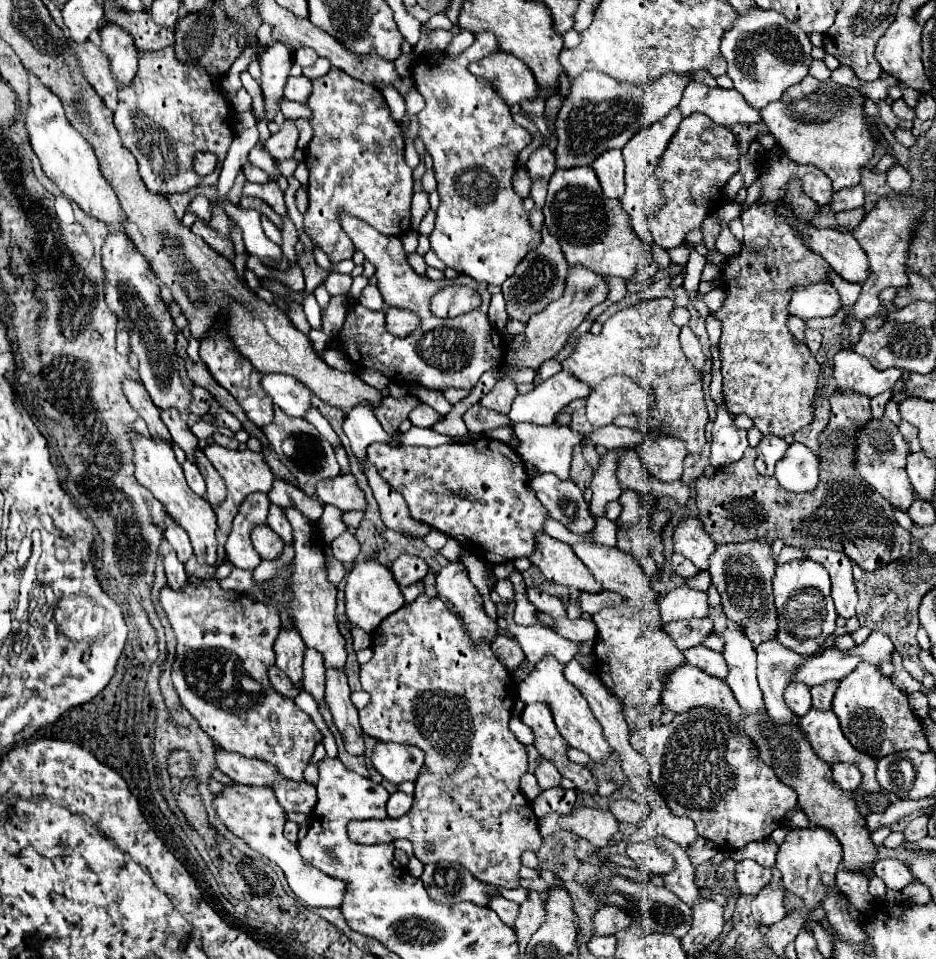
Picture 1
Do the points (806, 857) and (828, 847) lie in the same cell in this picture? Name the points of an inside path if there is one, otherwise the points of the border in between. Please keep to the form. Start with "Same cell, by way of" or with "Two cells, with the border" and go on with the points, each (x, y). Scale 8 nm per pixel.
Same cell, by way of (817, 847)

